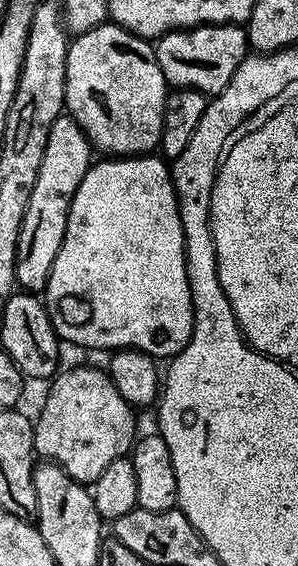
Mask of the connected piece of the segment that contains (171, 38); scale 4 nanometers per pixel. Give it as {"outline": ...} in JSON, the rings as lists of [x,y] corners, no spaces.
{"outline":[[[239,24],[176,29],[165,33],[154,45],[164,81],[171,88],[196,89],[210,97],[221,93],[229,85],[234,71],[248,56],[249,49],[247,30]]]}

